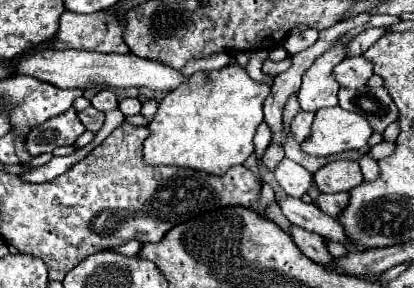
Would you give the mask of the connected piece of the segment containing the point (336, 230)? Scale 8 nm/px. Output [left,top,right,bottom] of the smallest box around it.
[276,195,350,249]

